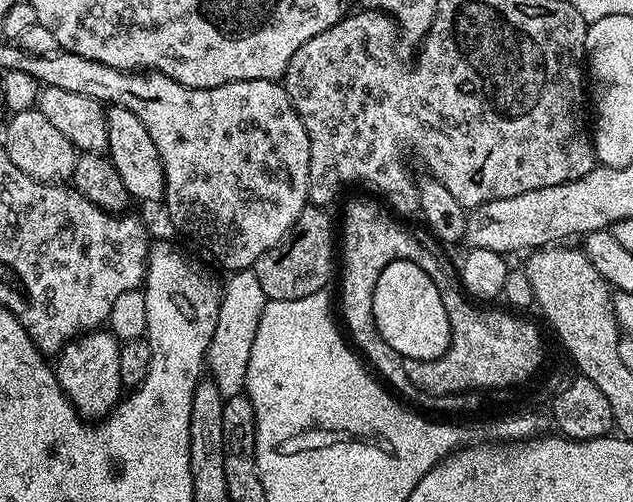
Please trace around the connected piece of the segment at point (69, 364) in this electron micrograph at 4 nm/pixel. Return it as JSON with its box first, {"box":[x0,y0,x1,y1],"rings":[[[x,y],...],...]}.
{"box":[53,331,125,419],"rings":[[[92,331],[76,337],[59,350],[59,362],[53,365],[55,378],[59,380],[61,391],[71,400],[71,406],[80,417],[102,419],[119,404],[125,389],[119,366],[119,347],[120,342],[112,332]]]}

